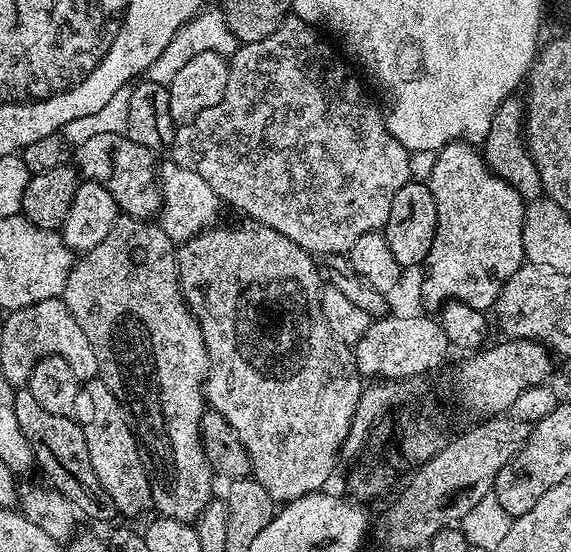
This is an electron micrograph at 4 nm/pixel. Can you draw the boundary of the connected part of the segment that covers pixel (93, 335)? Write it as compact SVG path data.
M120 215L113 223L109 235L105 235L105 239L101 239L101 243L97 243L97 247L93 247L87 253L82 254L72 264L69 271L69 279L65 279L62 298L63 302L69 307L73 319L77 319L77 323L81 326L81 331L85 331L85 335L89 338L89 344L93 346L93 351L97 355L98 380L106 383L109 391L113 391L115 398L123 404L124 409L127 411L127 416L131 422L131 430L135 436L136 443L139 445L139 454L149 479L151 505L153 509L156 509L154 512L158 516L177 519L178 521L188 523L198 521L207 504L213 500L213 493L211 493L213 474L211 472L211 464L205 459L202 438L203 415L205 412L205 382L207 380L207 368L211 364L209 363L207 348L205 347L205 339L201 335L201 327L197 323L195 316L192 315L191 309L187 306L187 301L183 298L183 288L179 285L176 242L171 241L169 235L165 235L165 231L158 223L152 223L150 220L138 217Z

